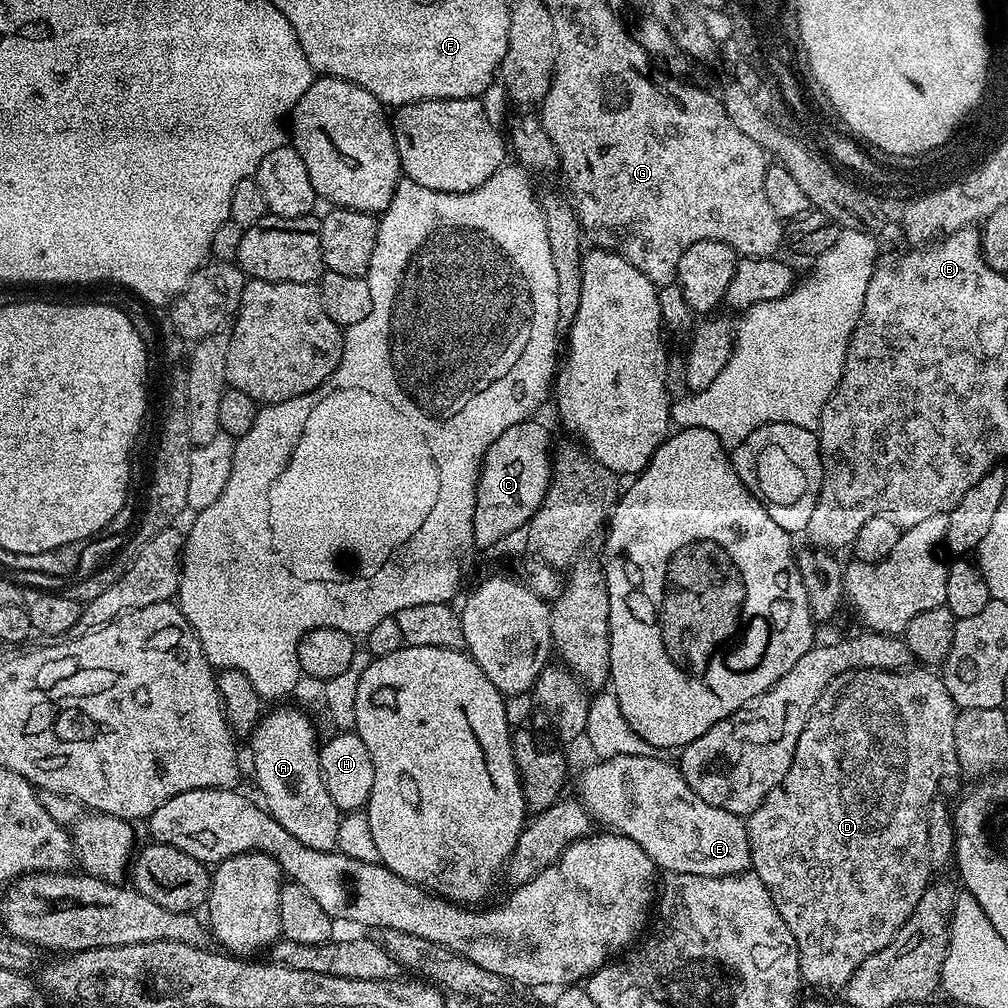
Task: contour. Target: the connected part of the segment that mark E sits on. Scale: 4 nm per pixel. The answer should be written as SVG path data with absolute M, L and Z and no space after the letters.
M656 756L597 759L577 778L575 799L593 821L601 820L605 829L638 842L657 869L664 872L738 876L749 871L752 851L745 821L702 802L682 778L679 767Z

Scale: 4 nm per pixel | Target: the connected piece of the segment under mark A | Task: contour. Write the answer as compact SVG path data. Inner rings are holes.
M276 706L272 713L261 715L259 724L256 725L250 737L252 743L252 768L256 771L256 784L260 787L260 792L264 795L262 799L263 807L266 811L278 821L279 824L286 830L290 830L290 834L294 834L294 838L298 838L298 842L302 842L302 846L308 846L310 850L330 852L336 848L338 842L338 830L340 829L340 822L342 813L338 806L334 806L334 802L330 798L330 792L326 790L324 779L320 773L320 745L321 741L316 740L316 728L312 725L312 720L304 712L299 712L296 708L280 708L284 706Z

